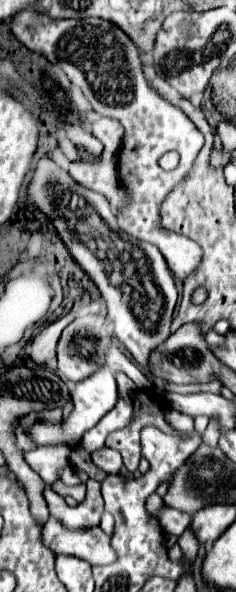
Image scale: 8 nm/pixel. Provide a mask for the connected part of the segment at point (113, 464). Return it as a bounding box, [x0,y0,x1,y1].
[91,448,123,474]

